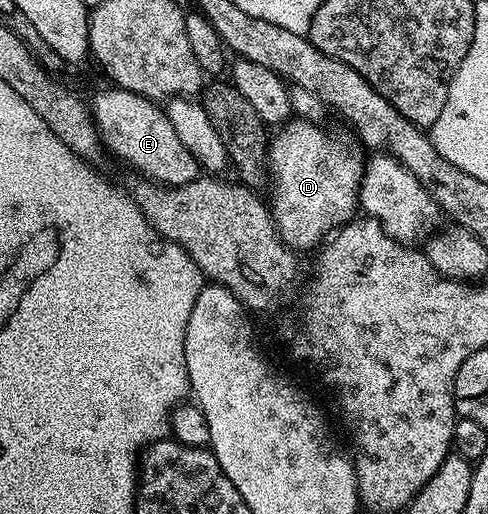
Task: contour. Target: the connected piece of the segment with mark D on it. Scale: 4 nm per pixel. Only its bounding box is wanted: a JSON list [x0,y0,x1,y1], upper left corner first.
[266,119,363,250]

